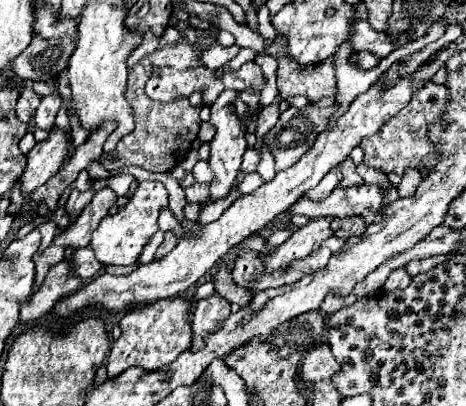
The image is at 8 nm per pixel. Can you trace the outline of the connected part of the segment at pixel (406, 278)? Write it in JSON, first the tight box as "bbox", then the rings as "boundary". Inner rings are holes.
{"bbox":[383,268,411,290],"boundary":[[[399,268],[399,270],[393,270],[389,274],[389,278],[387,278],[383,288],[385,290],[405,290],[409,284],[411,284],[411,276],[403,268]]]}

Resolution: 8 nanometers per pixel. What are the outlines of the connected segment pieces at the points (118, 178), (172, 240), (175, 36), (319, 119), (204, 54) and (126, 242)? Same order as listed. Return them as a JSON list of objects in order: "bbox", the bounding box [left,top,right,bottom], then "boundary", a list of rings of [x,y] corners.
[{"bbox":[94,174,135,197],"boundary":[[[118,174],[108,179],[97,179],[94,190],[98,192],[103,186],[109,186],[119,197],[124,196],[135,178],[131,175]]]},{"bbox":[155,232,179,258],"boundary":[[[167,232],[165,234],[165,240],[163,240],[163,244],[157,248],[157,254],[155,254],[155,258],[163,258],[167,252],[171,252],[173,248],[175,248],[175,244],[177,244],[179,240],[171,234],[171,232]]]},{"bbox":[157,26,181,50],"boundary":[[[167,26],[167,28],[165,28],[165,32],[163,32],[163,36],[159,38],[159,46],[157,46],[157,50],[159,50],[159,48],[163,48],[163,46],[177,44],[177,42],[179,42],[179,38],[181,38],[179,30],[177,30],[177,28],[173,28],[173,26]]]},{"bbox":[263,106,335,170],"boundary":[[[335,106],[287,108],[281,112],[277,124],[263,136],[263,144],[275,158],[275,170],[293,166],[305,154],[305,150],[311,148],[317,134],[327,128],[333,112]]]},{"bbox":[199,40,239,70],"boundary":[[[213,40],[205,50],[199,52],[199,58],[203,62],[205,68],[211,68],[211,70],[217,70],[221,68],[223,64],[227,64],[231,58],[235,58],[239,52],[239,46],[229,46],[229,48],[223,48],[217,40]]]},{"bbox":[91,182,167,266],"boundary":[[[141,182],[135,194],[131,196],[129,204],[125,208],[119,208],[117,214],[107,214],[103,222],[97,226],[91,238],[91,248],[101,264],[111,266],[131,266],[137,262],[143,246],[149,242],[149,238],[159,230],[157,228],[157,216],[159,210],[167,206],[167,190],[161,182]]]}]

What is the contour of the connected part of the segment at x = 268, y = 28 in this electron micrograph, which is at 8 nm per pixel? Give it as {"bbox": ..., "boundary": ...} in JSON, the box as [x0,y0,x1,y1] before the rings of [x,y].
{"bbox":[257,4,277,40],"boundary":[[[261,4],[257,16],[259,16],[259,34],[261,34],[265,40],[273,40],[273,38],[277,36],[277,32],[275,32],[275,28],[271,26],[271,20],[269,20],[269,8],[267,8],[265,4]]]}

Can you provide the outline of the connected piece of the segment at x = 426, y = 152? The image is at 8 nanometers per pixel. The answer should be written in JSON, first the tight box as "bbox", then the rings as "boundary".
{"bbox":[361,82,447,176],"boundary":[[[435,82],[425,84],[421,90],[415,92],[411,102],[407,104],[407,108],[403,108],[403,112],[399,112],[399,116],[393,116],[387,124],[383,124],[383,128],[379,128],[375,136],[361,140],[361,148],[365,152],[363,162],[375,170],[395,172],[399,176],[403,176],[405,168],[431,172],[431,168],[439,164],[439,152],[429,138],[429,124],[439,120],[439,116],[443,116],[445,106],[447,106],[445,84],[435,84]]]}

